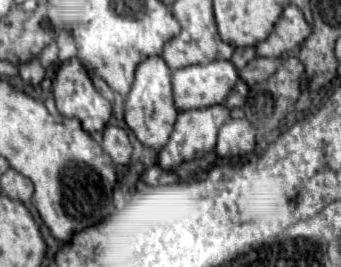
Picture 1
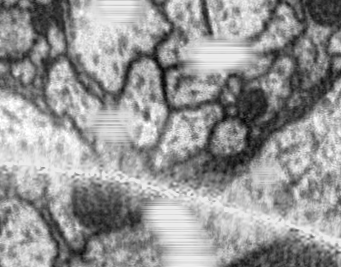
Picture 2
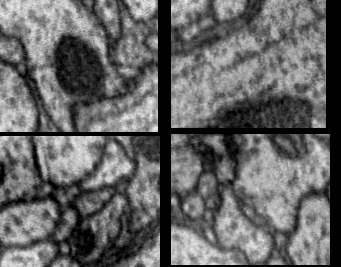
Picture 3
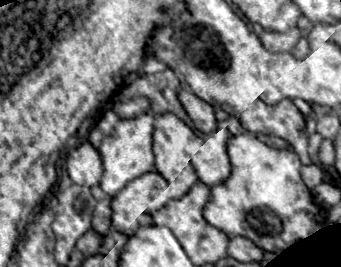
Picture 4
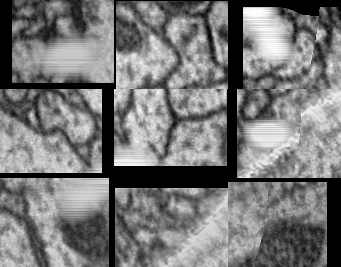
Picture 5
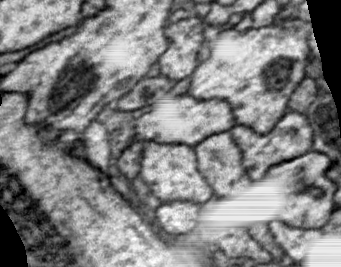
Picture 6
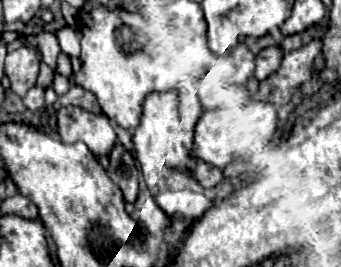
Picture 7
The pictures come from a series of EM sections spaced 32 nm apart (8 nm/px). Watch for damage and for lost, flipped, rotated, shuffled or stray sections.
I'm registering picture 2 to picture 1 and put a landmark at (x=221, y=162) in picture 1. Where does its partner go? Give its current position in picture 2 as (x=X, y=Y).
(x=211, y=161)

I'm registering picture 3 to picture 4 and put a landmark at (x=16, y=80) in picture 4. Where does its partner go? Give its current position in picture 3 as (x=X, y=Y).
(x=263, y=106)

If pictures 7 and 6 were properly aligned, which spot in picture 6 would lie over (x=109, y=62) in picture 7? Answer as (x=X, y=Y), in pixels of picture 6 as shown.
(x=250, y=60)

